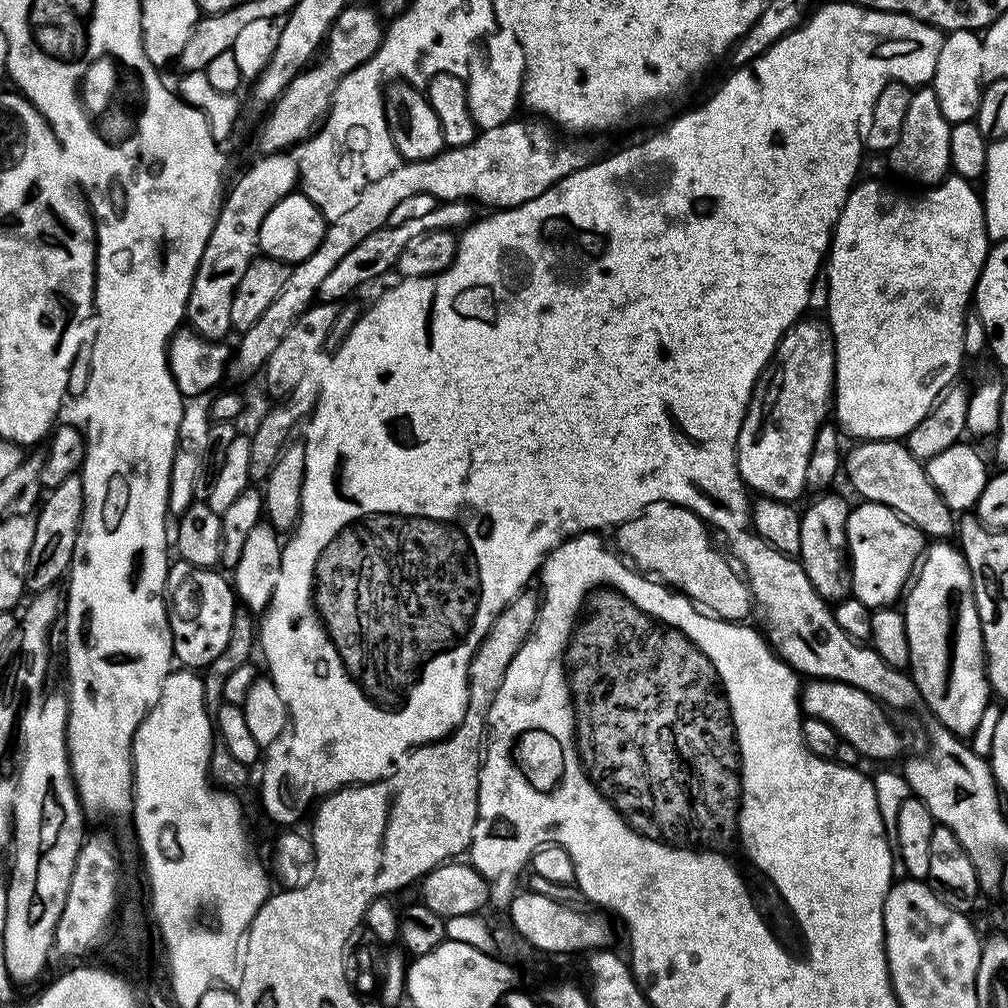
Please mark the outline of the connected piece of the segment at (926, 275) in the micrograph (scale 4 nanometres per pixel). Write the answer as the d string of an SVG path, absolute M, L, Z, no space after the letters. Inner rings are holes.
M955 174L939 184L929 187L921 196L899 196L896 192L883 192L874 181L857 183L849 192L846 202L840 207L840 216L832 230L832 243L826 253L826 276L828 272L828 320L836 346L836 383L834 385L834 416L840 419L839 427L852 436L866 440L900 440L914 432L926 420L941 396L953 387L960 363L966 360L963 346L964 315L974 300L980 271L988 260L990 241L984 225L984 202L979 191L971 183Z

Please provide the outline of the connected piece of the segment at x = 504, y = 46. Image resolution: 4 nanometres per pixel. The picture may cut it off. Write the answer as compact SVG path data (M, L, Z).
M492 34L487 37L488 60L473 63L468 69L468 105L477 129L502 126L507 120L517 115L516 107L522 104L524 91L524 51L511 34Z

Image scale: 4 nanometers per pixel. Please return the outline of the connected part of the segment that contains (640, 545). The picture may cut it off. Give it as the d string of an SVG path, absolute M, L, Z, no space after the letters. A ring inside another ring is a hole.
M659 500L646 506L637 516L625 520L615 532L615 547L641 573L651 574L720 620L744 622L749 619L754 605L747 579L735 567L716 566L712 551L717 545L708 537L709 525L689 508Z

